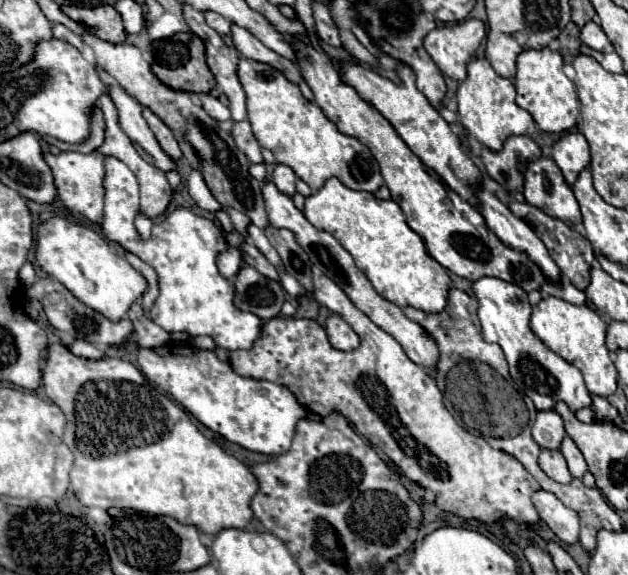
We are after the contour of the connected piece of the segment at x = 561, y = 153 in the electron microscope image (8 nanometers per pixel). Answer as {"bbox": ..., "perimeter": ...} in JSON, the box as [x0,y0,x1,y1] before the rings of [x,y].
{"bbox":[551,133,591,185],"perimeter":[[[567,133],[563,135],[553,147],[551,147],[553,161],[563,173],[563,179],[567,185],[573,185],[577,175],[589,167],[591,155],[589,155],[589,143],[581,133]]]}

